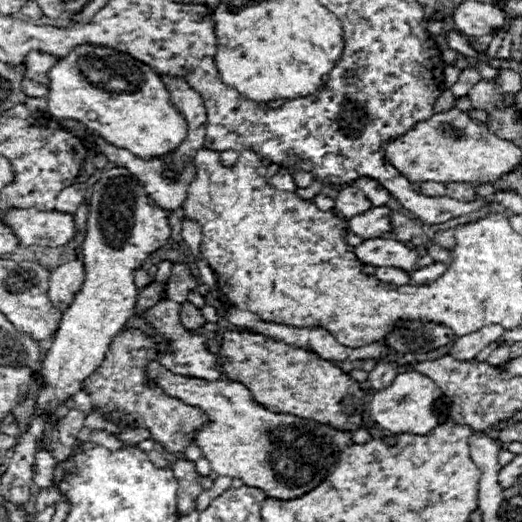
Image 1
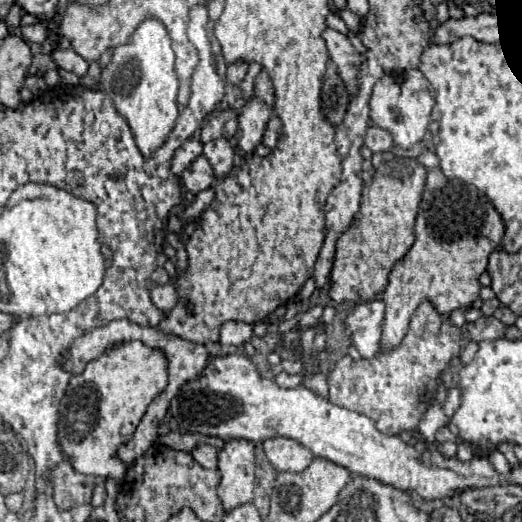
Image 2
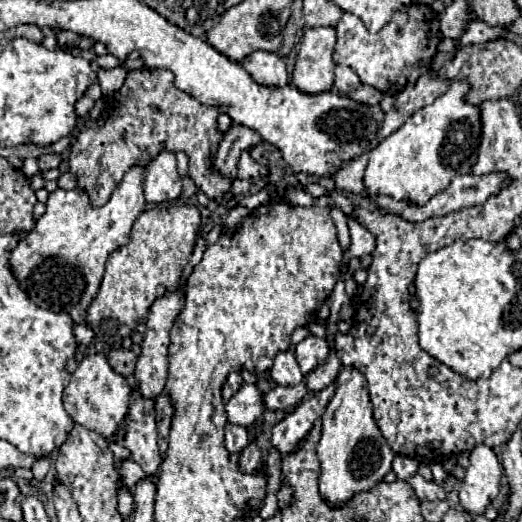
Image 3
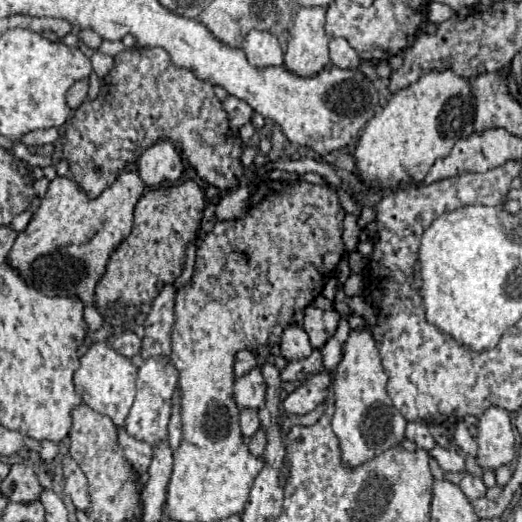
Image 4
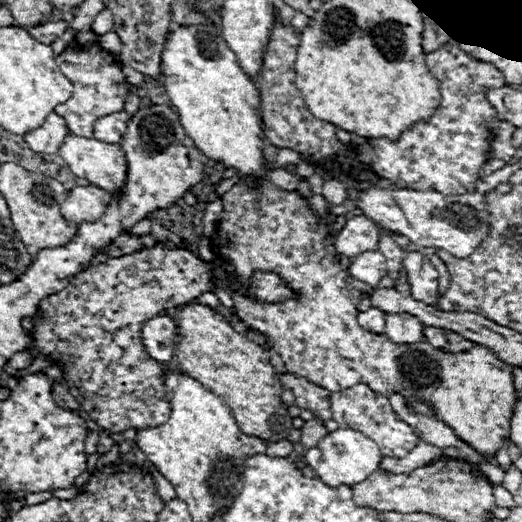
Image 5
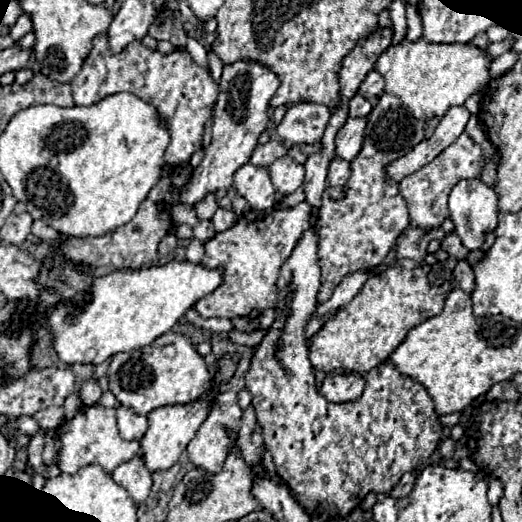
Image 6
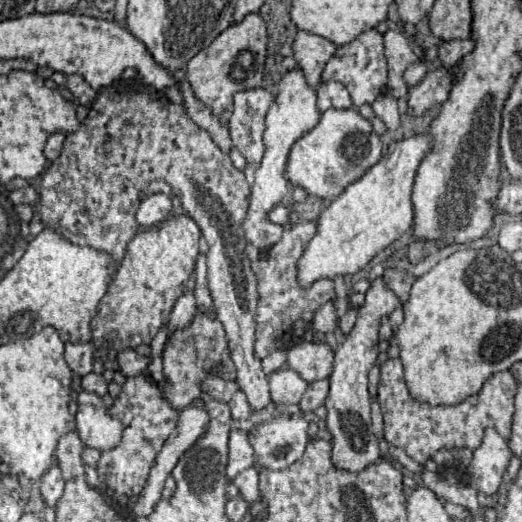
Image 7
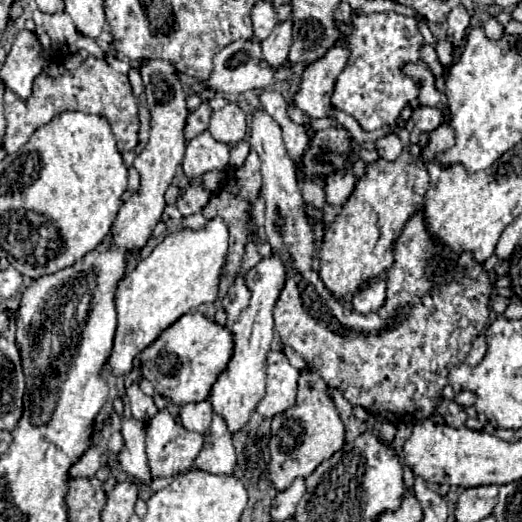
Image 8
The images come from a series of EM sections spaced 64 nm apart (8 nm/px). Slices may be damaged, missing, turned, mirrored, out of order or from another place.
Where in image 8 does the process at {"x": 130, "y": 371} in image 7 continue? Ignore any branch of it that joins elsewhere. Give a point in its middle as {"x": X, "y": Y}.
{"x": 387, "y": 146}

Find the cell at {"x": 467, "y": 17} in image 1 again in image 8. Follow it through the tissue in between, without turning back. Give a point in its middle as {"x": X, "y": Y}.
{"x": 25, "y": 59}

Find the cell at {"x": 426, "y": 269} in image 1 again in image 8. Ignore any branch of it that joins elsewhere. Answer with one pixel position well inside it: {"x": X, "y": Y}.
{"x": 263, "y": 15}

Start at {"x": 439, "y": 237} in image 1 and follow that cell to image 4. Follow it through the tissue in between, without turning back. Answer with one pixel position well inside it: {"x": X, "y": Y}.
{"x": 259, "y": 441}

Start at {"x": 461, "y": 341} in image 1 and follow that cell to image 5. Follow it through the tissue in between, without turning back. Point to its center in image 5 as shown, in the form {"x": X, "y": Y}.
{"x": 361, "y": 407}

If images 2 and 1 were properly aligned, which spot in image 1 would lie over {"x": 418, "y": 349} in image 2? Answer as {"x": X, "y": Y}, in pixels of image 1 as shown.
{"x": 168, "y": 416}

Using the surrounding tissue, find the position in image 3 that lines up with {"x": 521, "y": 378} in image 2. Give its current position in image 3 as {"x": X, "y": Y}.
{"x": 22, "y": 105}

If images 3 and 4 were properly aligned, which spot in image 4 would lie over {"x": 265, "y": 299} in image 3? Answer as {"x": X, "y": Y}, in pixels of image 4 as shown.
{"x": 271, "y": 276}

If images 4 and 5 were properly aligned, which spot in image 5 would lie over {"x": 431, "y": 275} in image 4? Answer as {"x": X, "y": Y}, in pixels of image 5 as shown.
{"x": 350, "y": 116}

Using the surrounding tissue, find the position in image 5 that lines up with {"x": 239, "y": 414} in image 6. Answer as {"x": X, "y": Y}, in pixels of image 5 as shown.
{"x": 126, "y": 236}

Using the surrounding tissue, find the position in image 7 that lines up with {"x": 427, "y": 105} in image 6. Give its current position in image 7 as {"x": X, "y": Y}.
{"x": 181, "y": 506}

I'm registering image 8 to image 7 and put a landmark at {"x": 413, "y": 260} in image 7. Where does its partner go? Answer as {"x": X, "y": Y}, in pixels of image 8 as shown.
{"x": 108, "y": 255}

